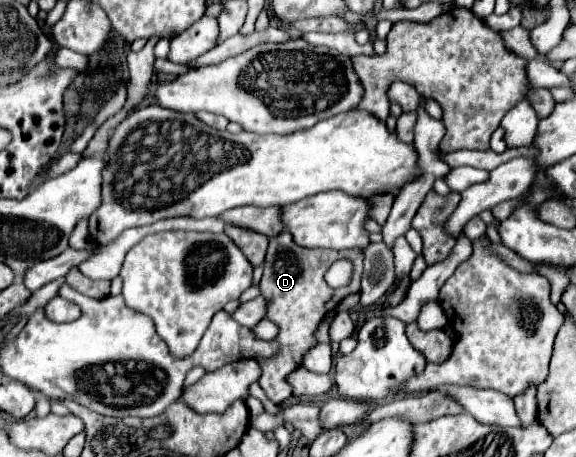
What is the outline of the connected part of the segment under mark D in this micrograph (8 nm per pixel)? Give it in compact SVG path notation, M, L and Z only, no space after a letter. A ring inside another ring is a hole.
M282 231L280 235L270 239L270 247L264 261L264 275L260 281L260 291L262 291L262 297L270 301L266 317L280 327L280 333L276 339L282 343L282 355L278 355L278 359L272 359L270 363L262 363L260 387L264 389L266 397L272 403L280 405L288 397L292 397L292 385L286 381L286 377L302 365L304 355L314 347L314 343L318 343L316 331L320 321L326 317L326 313L334 311L344 297L360 293L362 261L364 261L362 249L344 249L344 251L306 249L296 245L288 231ZM338 259L350 259L354 263L354 277L348 287L330 289L324 281L324 273Z

